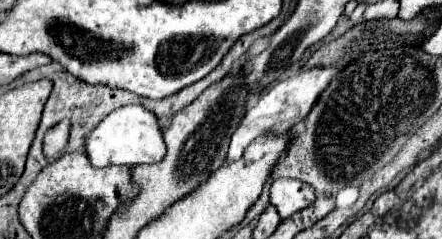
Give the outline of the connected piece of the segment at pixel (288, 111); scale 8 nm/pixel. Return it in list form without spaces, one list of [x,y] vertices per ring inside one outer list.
[[[327,67],[327,69],[307,69],[307,71],[301,71],[285,81],[279,81],[275,83],[269,93],[265,93],[259,103],[245,115],[245,119],[241,121],[241,125],[237,127],[237,131],[233,133],[231,137],[231,145],[229,145],[229,155],[227,155],[227,163],[239,159],[245,151],[245,147],[259,135],[265,135],[269,131],[275,131],[275,133],[285,133],[287,129],[291,129],[295,123],[303,121],[313,103],[317,101],[317,97],[323,93],[323,89],[337,77],[341,69],[335,69],[335,67]]]

